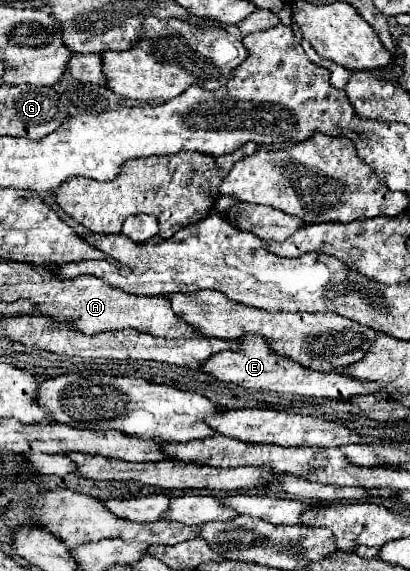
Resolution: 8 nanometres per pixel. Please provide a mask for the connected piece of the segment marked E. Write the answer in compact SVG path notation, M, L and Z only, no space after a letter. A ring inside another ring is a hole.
M248 334L248 336L242 336L238 344L240 344L238 350L224 350L210 356L206 364L200 364L202 372L206 372L218 382L236 384L242 388L270 390L278 394L296 394L296 396L310 396L310 398L328 398L328 400L342 400L348 396L372 394L378 390L378 384L352 380L338 372L312 372L308 368L302 368L300 364L294 364L292 360L274 354L262 336Z

